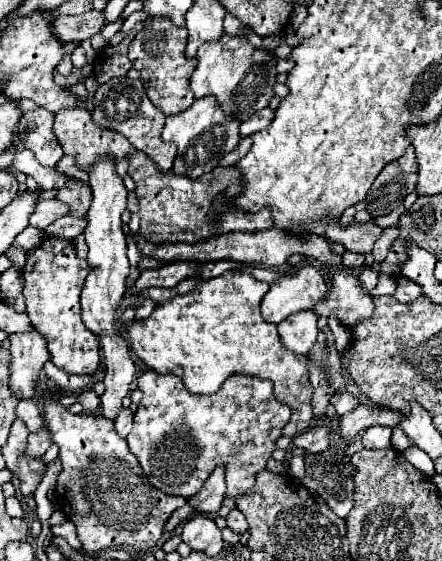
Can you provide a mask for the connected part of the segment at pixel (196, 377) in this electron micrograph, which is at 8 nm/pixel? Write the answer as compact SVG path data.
M230 270L218 278L200 282L186 296L176 296L176 298L168 300L166 310L162 310L162 306L158 306L150 314L150 318L134 322L134 326L128 326L128 340L130 340L130 348L134 350L134 354L146 366L154 368L160 374L176 374L178 378L182 378L186 390L190 390L194 394L216 392L222 386L222 382L232 374L246 374L246 376L270 380L274 384L276 400L288 404L292 410L300 410L300 412L292 412L292 418L288 422L288 432L284 432L284 436L294 438L294 436L302 434L312 422L312 406L310 406L312 386L308 382L308 378L310 378L308 358L306 356L298 358L294 352L284 348L280 344L276 326L262 320L260 300L268 292L268 288L270 286L266 282L258 282L248 274Z

